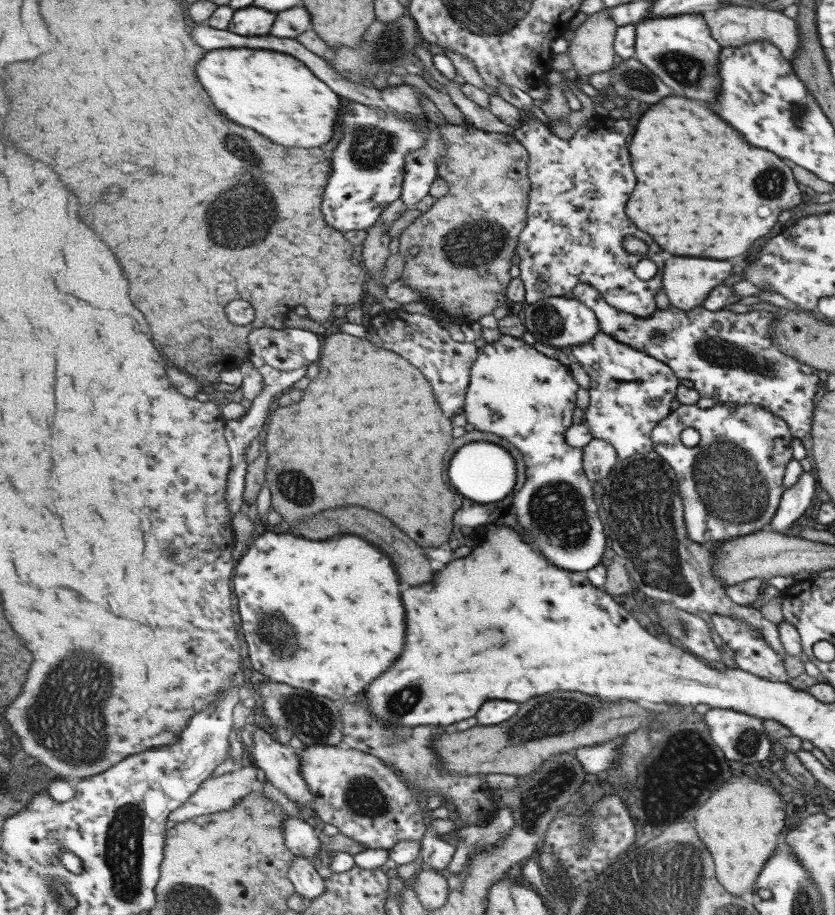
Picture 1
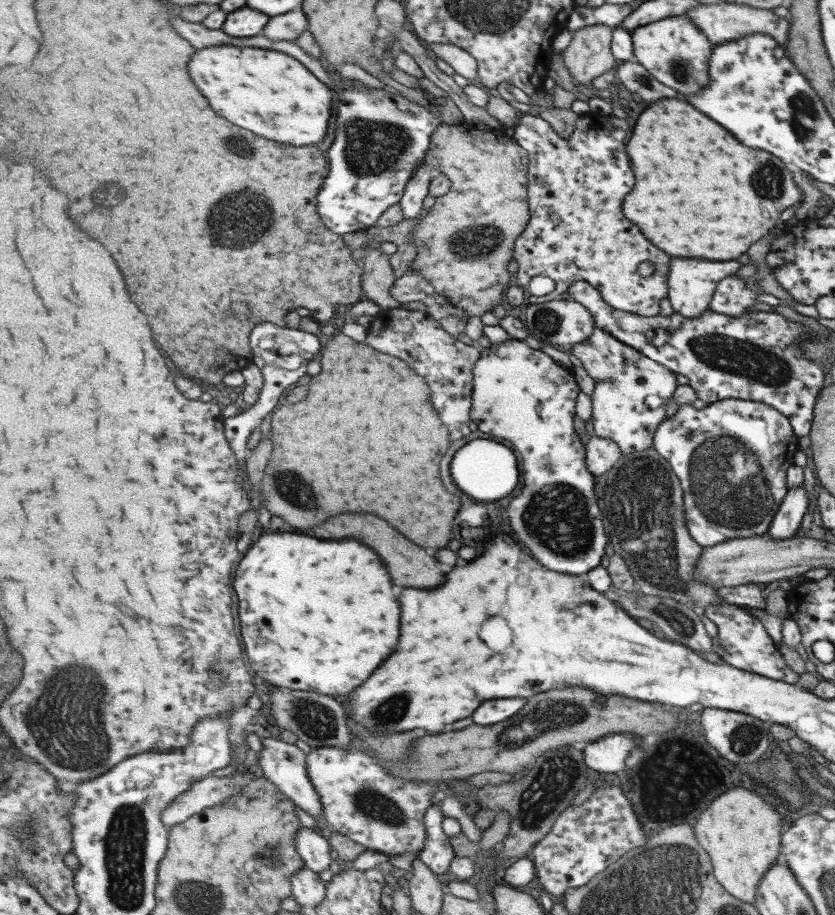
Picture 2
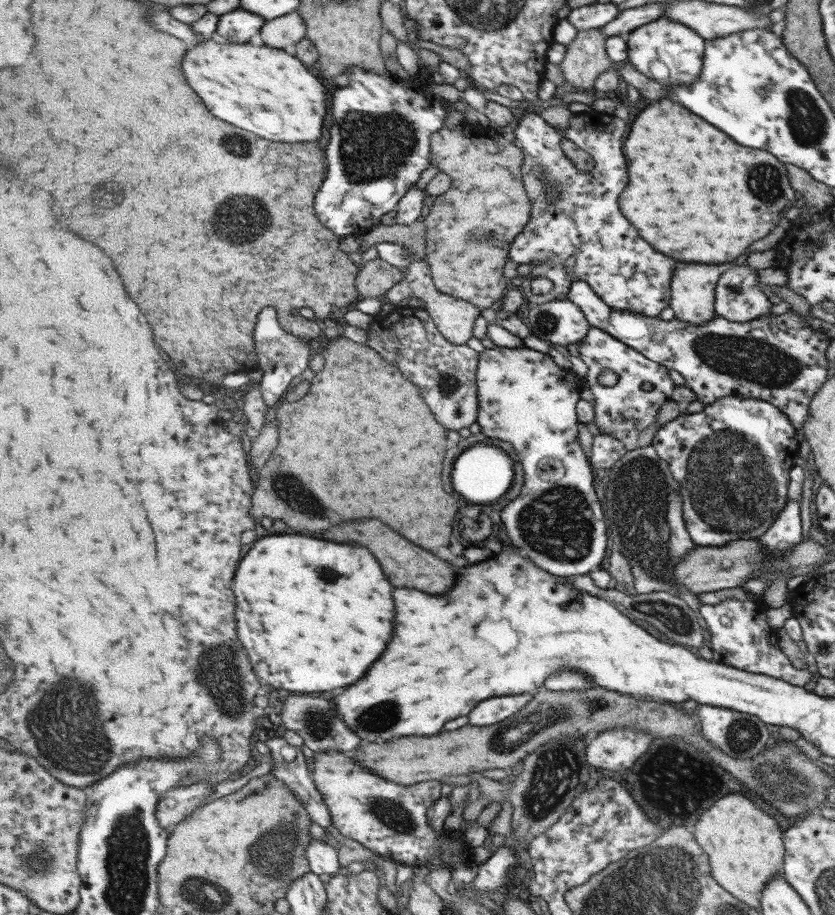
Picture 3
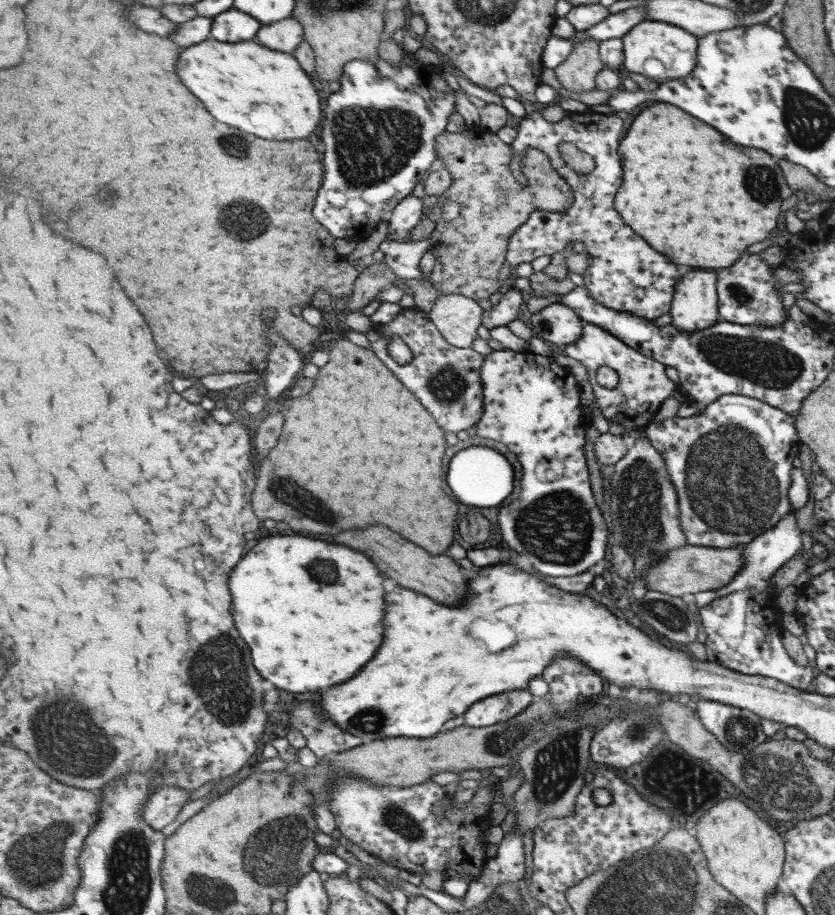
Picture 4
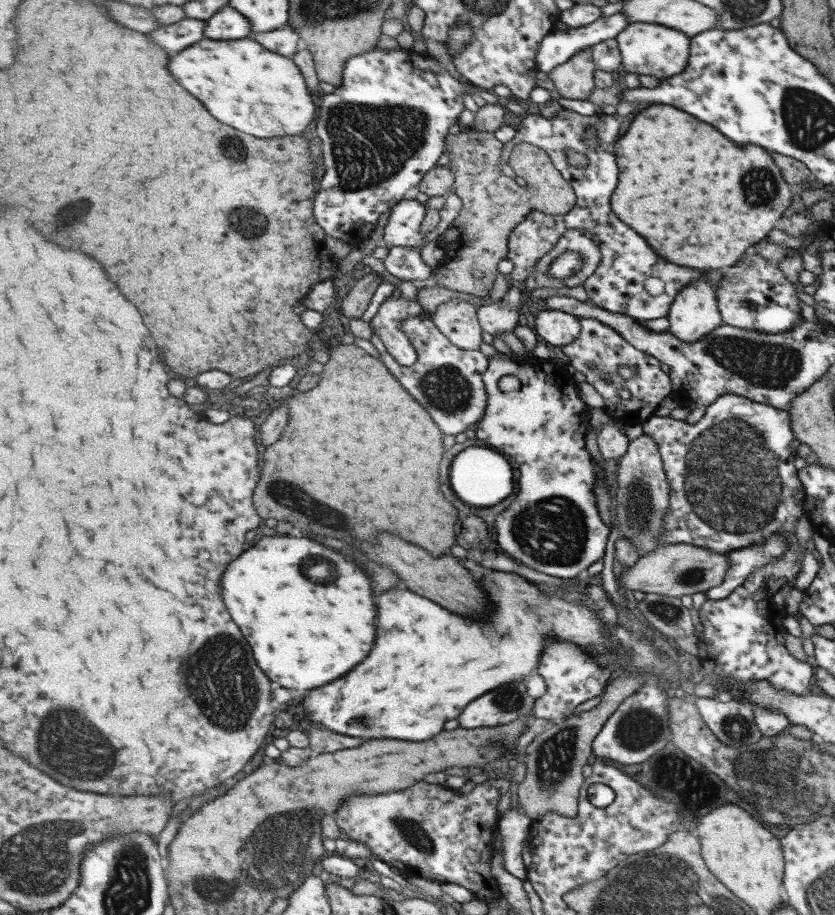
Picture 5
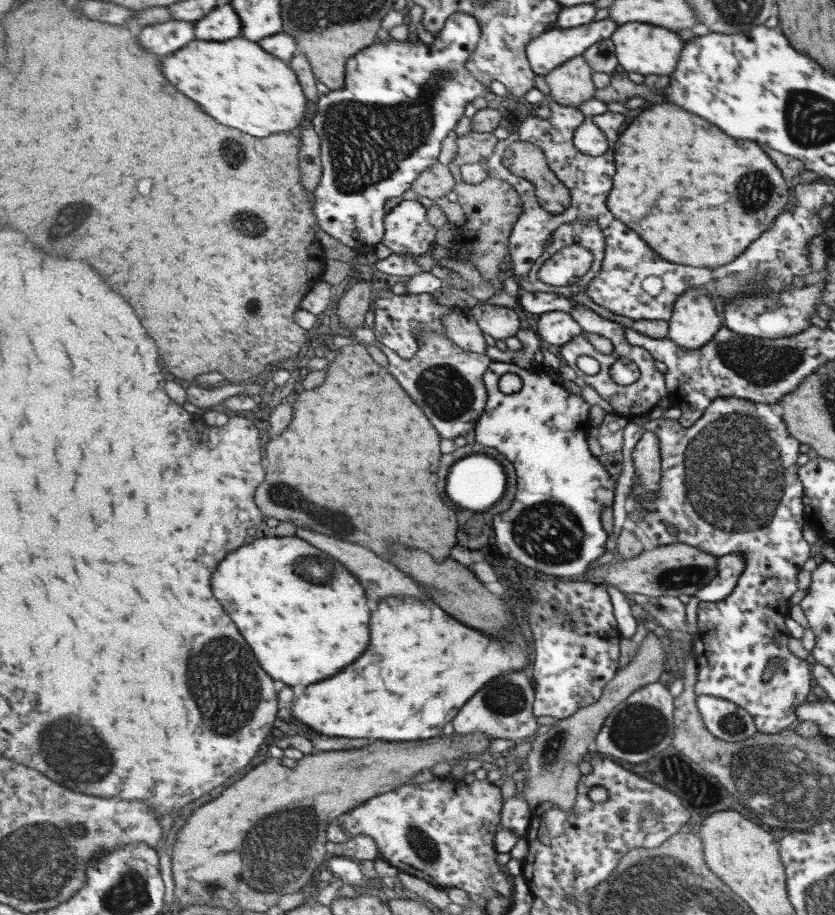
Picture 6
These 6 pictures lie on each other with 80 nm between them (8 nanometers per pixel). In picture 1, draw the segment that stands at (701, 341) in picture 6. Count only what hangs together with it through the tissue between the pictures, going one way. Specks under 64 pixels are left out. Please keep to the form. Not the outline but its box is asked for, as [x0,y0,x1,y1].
[662,256,733,309]

